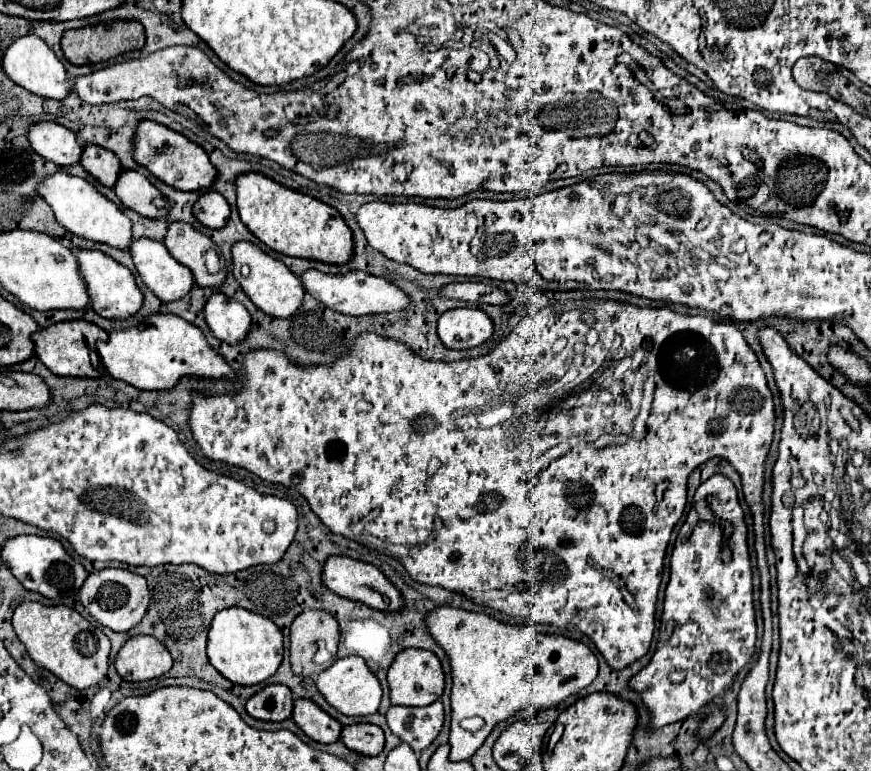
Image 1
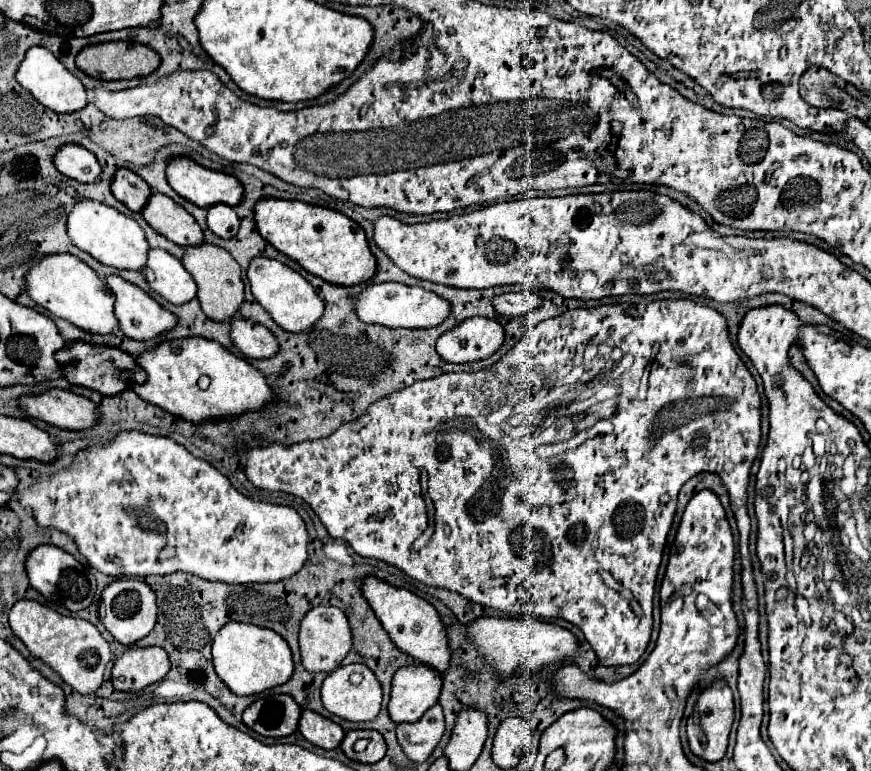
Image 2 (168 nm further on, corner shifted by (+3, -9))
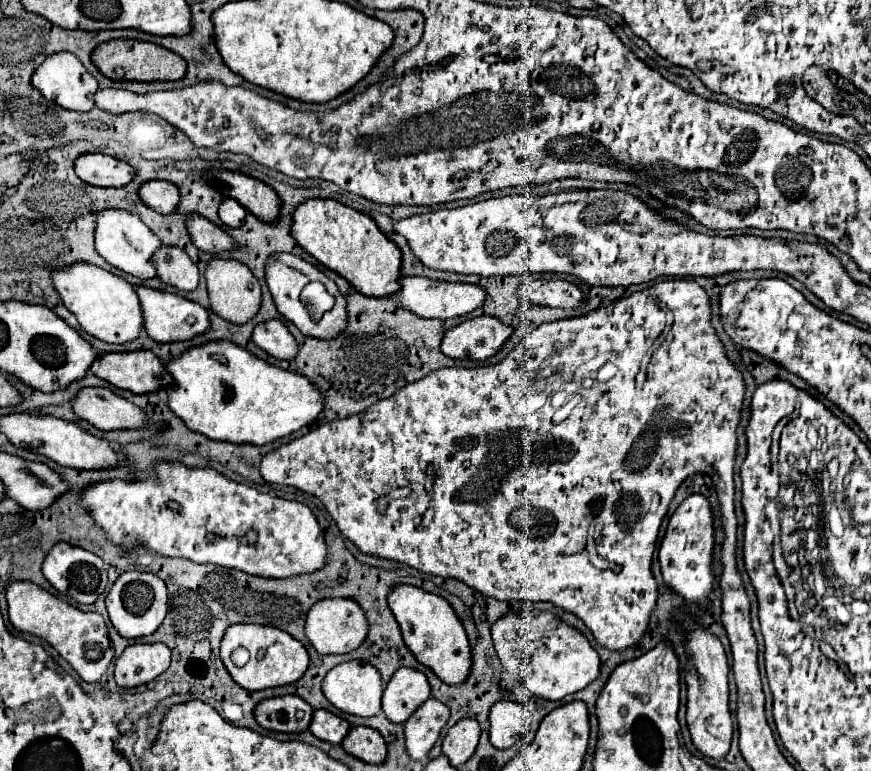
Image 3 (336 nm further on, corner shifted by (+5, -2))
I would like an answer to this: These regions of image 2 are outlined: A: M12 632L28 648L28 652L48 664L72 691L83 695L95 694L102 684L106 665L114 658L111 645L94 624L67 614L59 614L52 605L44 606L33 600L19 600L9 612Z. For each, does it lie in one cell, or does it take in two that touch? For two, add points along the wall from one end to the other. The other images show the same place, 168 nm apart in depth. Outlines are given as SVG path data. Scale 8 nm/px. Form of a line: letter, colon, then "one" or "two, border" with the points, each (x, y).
A: one

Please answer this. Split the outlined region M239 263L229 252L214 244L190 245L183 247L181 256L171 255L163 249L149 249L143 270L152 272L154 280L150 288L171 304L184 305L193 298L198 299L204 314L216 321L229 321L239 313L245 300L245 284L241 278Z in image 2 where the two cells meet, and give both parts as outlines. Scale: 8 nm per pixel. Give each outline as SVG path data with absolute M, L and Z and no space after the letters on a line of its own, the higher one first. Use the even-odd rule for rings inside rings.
M203 243L203 245L183 247L180 259L182 266L197 284L196 298L208 318L228 322L232 315L239 313L245 300L245 284L241 278L241 267L229 252L214 244Z
M149 249L143 270L154 276L148 282L150 288L171 304L184 305L197 294L197 284L182 266L180 256L163 249Z

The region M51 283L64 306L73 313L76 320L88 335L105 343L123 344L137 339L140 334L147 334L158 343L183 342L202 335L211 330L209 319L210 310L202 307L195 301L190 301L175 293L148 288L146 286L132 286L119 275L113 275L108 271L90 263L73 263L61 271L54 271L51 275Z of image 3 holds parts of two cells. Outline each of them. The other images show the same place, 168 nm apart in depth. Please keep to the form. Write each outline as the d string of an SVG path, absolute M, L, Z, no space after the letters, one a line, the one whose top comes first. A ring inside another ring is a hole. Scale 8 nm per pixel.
M73 263L61 271L54 271L51 283L64 306L73 313L88 335L105 343L123 344L137 339L145 332L142 307L132 286L119 275L90 263Z
M137 286L136 294L138 294L139 304L143 311L144 333L158 343L188 341L211 330L210 310L202 307L199 303L195 303L195 301L190 301L178 294L175 295L175 293L146 286Z

